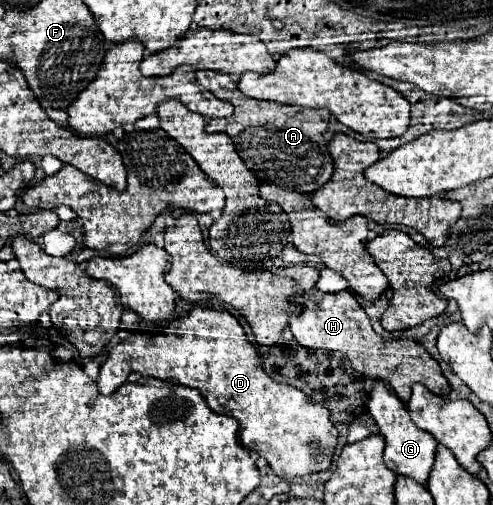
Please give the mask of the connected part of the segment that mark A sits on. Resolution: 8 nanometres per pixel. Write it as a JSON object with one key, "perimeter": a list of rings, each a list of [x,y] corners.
{"perimeter":[[[197,70],[195,78],[201,86],[213,92],[217,98],[235,106],[229,118],[215,118],[205,124],[207,132],[225,132],[233,138],[235,148],[247,168],[261,184],[275,184],[281,188],[311,194],[319,190],[333,174],[333,160],[327,150],[323,132],[329,124],[329,110],[325,108],[297,108],[285,104],[273,104],[265,100],[251,100],[243,96],[229,74],[213,70]]]}

